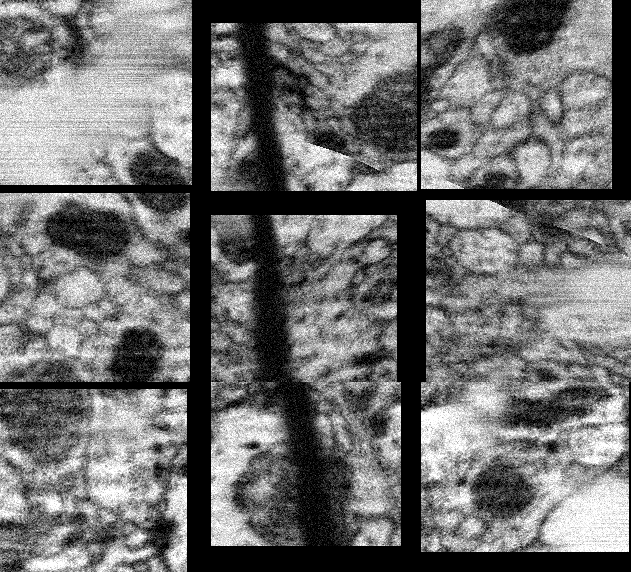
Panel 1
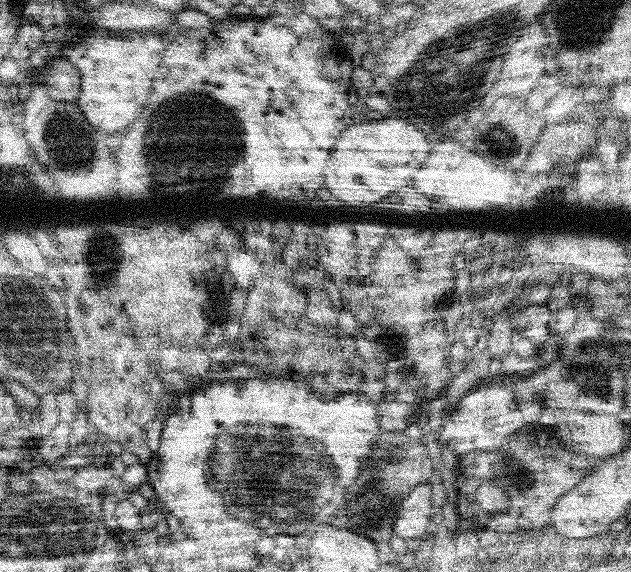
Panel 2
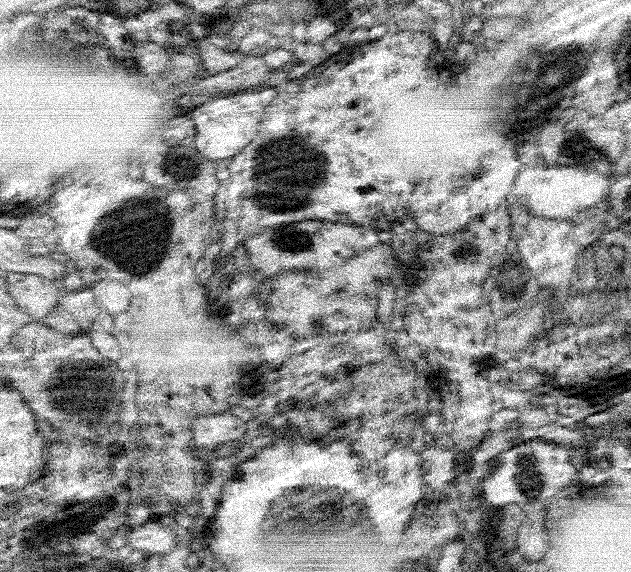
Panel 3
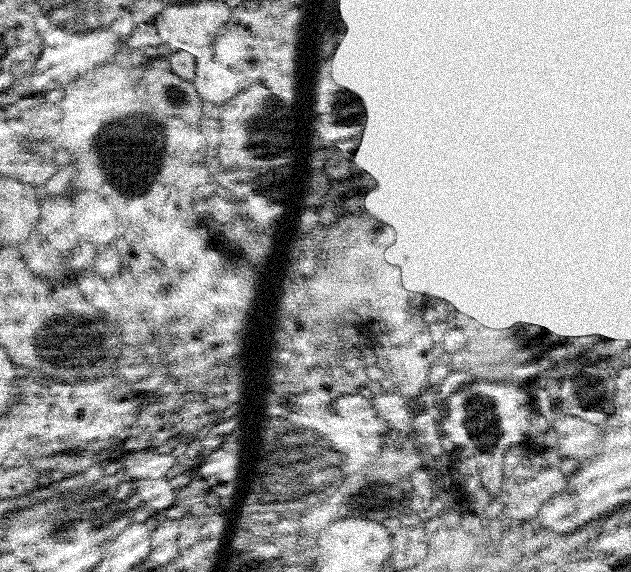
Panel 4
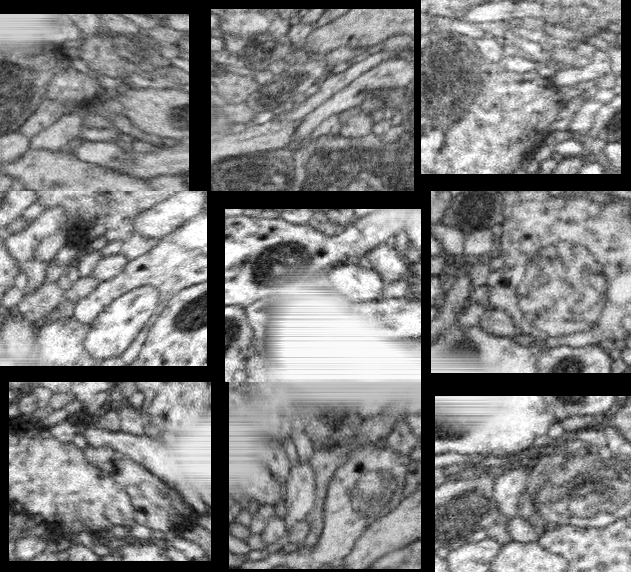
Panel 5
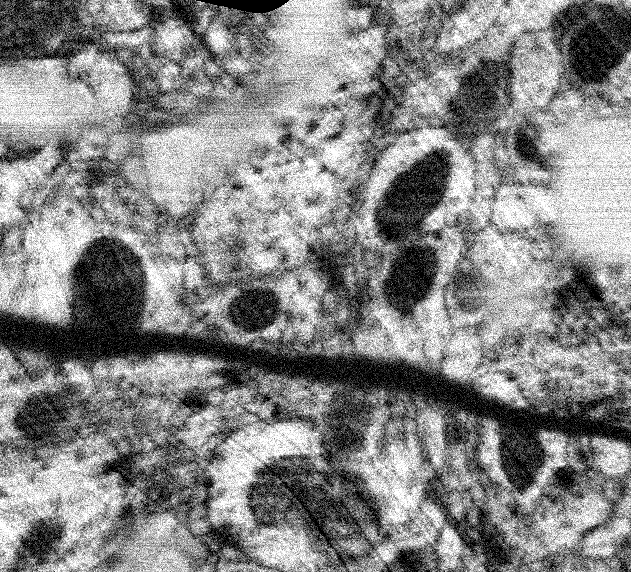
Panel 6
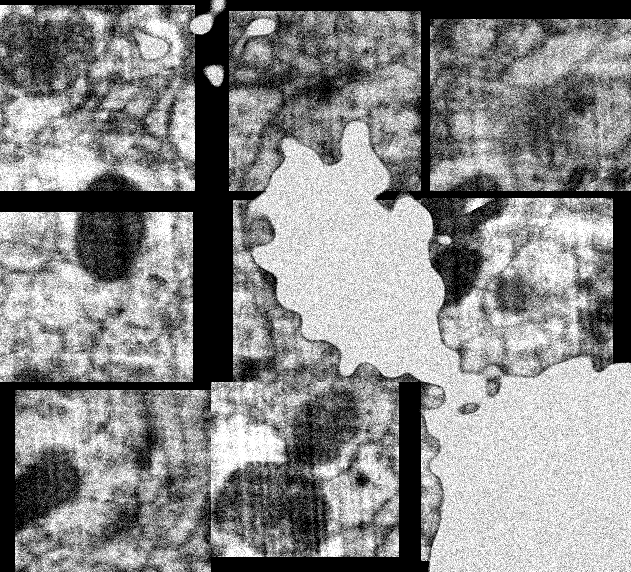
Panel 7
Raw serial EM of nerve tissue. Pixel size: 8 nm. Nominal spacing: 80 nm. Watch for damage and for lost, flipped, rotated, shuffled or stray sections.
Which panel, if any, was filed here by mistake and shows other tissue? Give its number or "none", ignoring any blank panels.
5

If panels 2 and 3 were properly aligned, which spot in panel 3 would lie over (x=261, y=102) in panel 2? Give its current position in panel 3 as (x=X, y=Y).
(x=355, y=133)

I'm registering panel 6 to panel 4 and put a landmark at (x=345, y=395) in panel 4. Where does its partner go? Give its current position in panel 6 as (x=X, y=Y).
(x=390, y=420)

